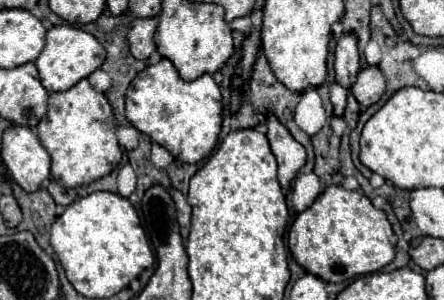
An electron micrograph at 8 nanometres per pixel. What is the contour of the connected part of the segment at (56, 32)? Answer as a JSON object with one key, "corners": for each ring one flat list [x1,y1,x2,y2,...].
{"corners":[[52,26,46,34,46,46,36,60,40,82,48,92,70,90,80,80,88,78,94,70,98,70,104,62,104,48,102,44,86,30,76,26]]}

